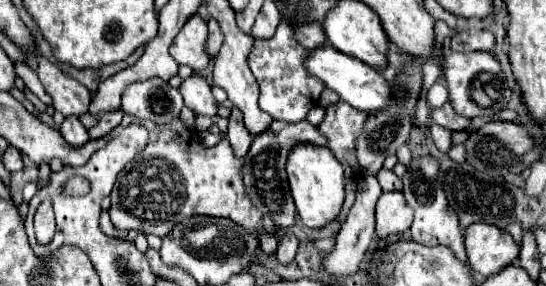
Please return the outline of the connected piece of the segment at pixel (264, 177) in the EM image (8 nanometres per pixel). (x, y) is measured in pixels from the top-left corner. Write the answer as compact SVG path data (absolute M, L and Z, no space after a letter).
M274 121L270 129L254 137L254 143L244 157L244 185L246 191L254 203L256 209L260 209L264 215L274 219L282 229L288 229L294 225L294 201L290 195L290 187L286 181L286 157L290 153L290 147L300 143L310 143L310 145L322 145L328 147L328 139L320 133L320 129L308 121L298 121L298 123L286 123L286 121Z

